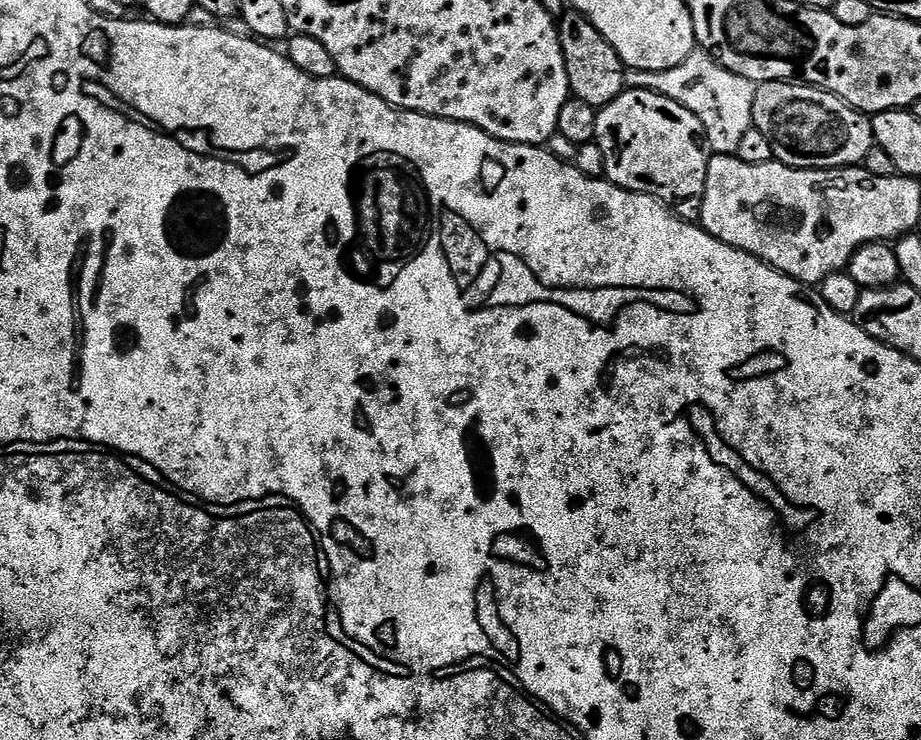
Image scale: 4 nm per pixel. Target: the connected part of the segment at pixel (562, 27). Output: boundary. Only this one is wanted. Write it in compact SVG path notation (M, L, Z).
M568 10L559 17L558 38L566 62L568 91L571 95L582 98L582 102L590 102L590 106L599 110L623 94L626 90L624 63L610 46L610 42L606 42L606 38L598 34L596 27L581 12Z

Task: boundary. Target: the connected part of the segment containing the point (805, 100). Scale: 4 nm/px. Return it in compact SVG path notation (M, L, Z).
M771 80L759 85L754 94L752 126L770 138L773 157L791 168L850 168L863 165L866 154L874 147L872 121L857 108L851 108L840 96L825 88L814 88L803 82Z

